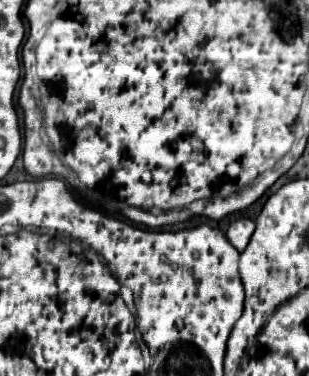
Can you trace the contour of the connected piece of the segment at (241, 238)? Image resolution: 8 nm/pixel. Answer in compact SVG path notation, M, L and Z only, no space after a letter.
M240 218L240 220L236 220L236 222L232 222L232 224L228 226L226 236L228 236L230 244L232 244L238 252L242 252L242 250L248 246L248 240L250 240L252 232L254 232L254 222L252 222L250 218Z

